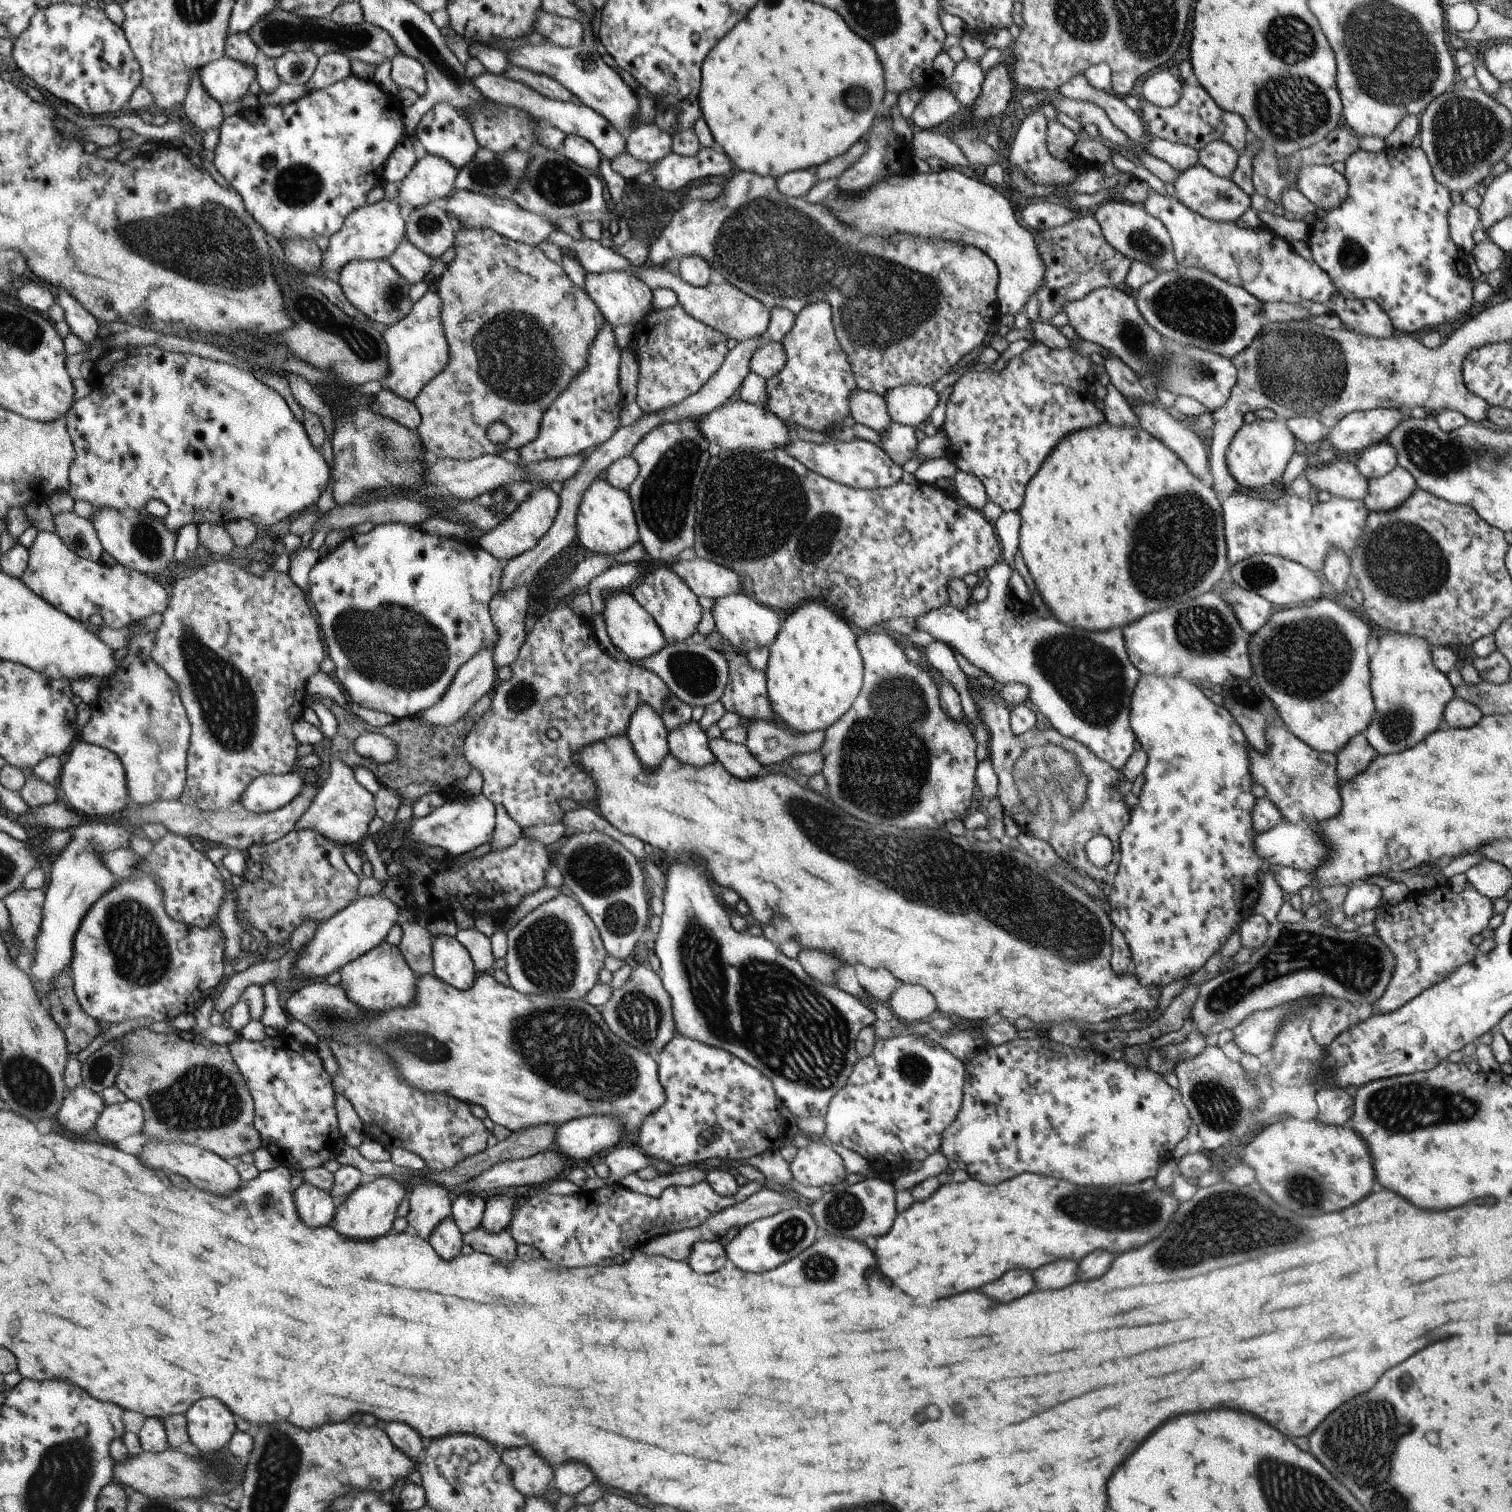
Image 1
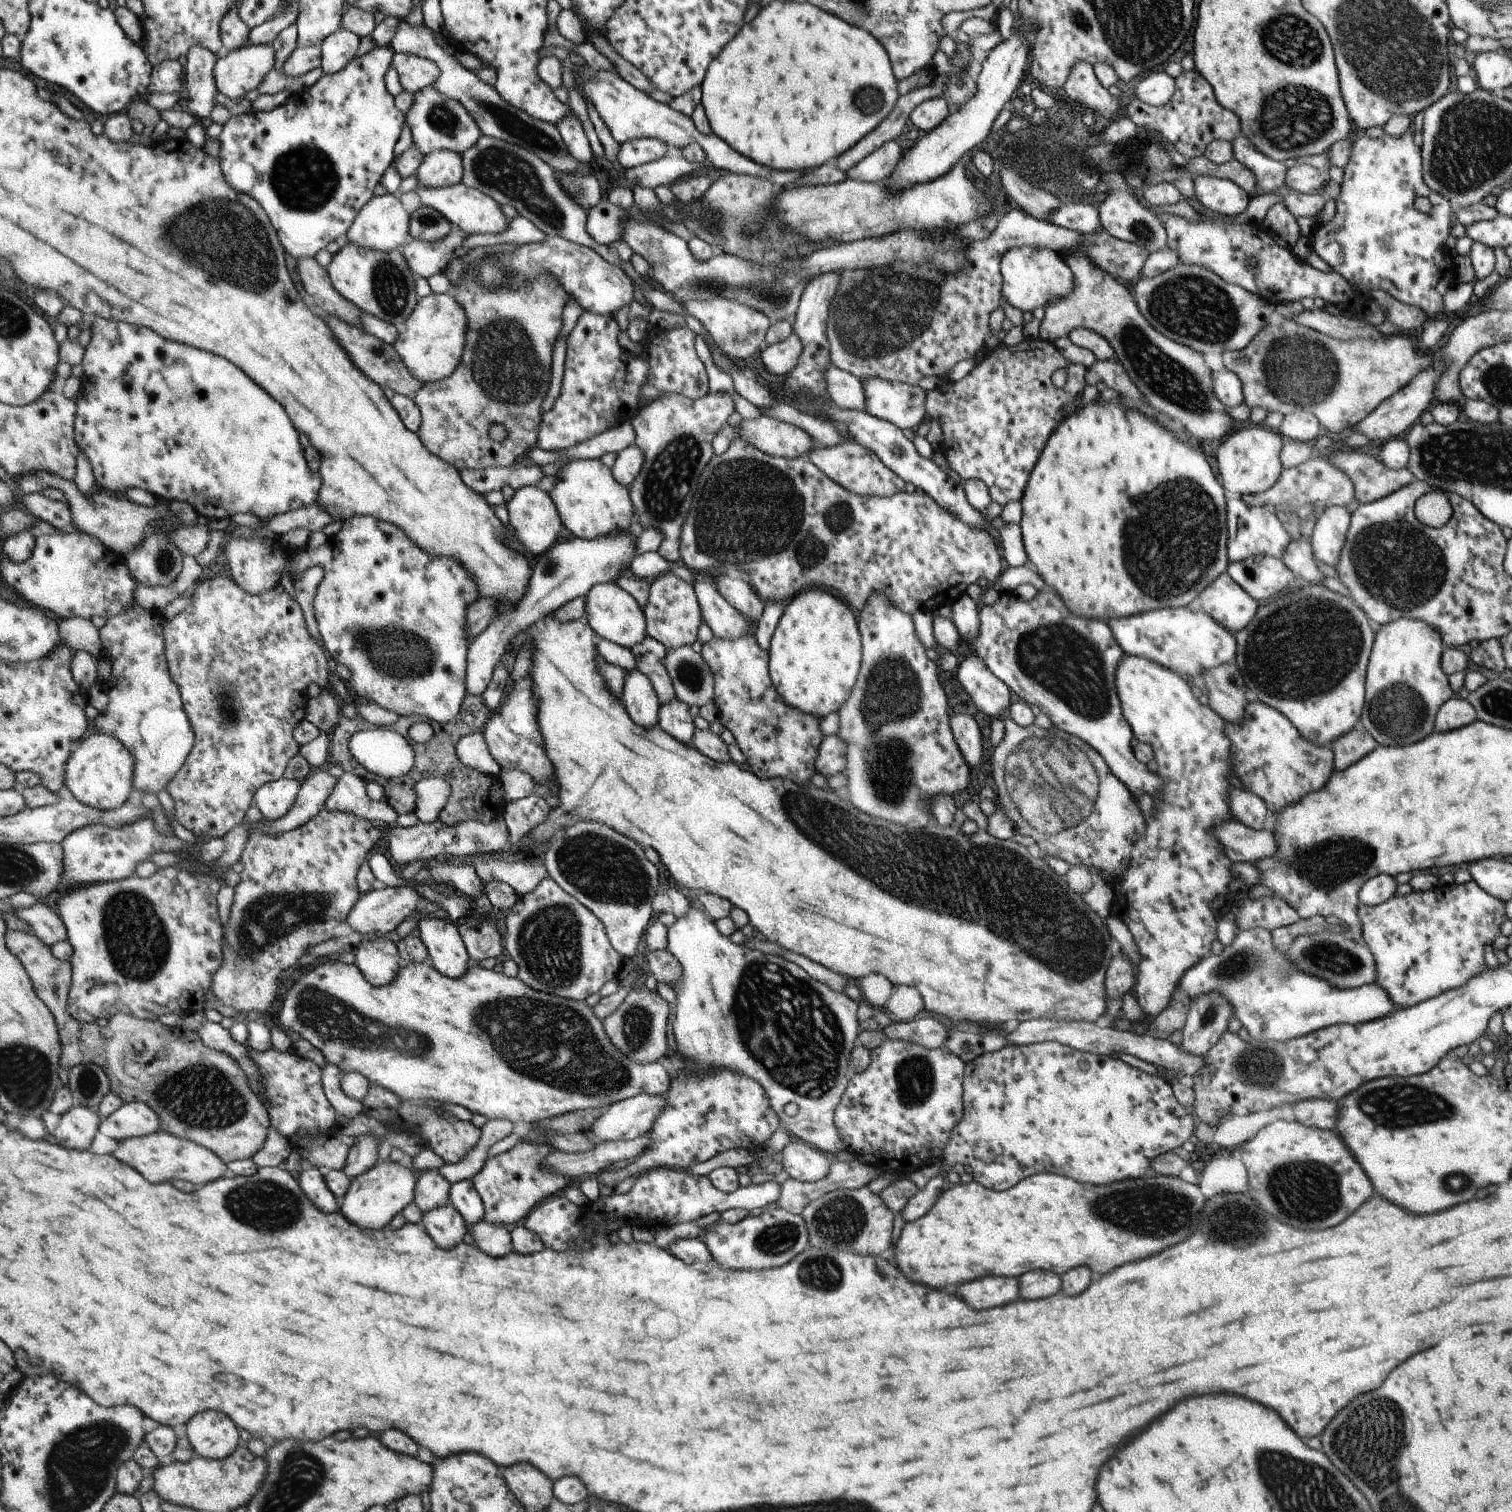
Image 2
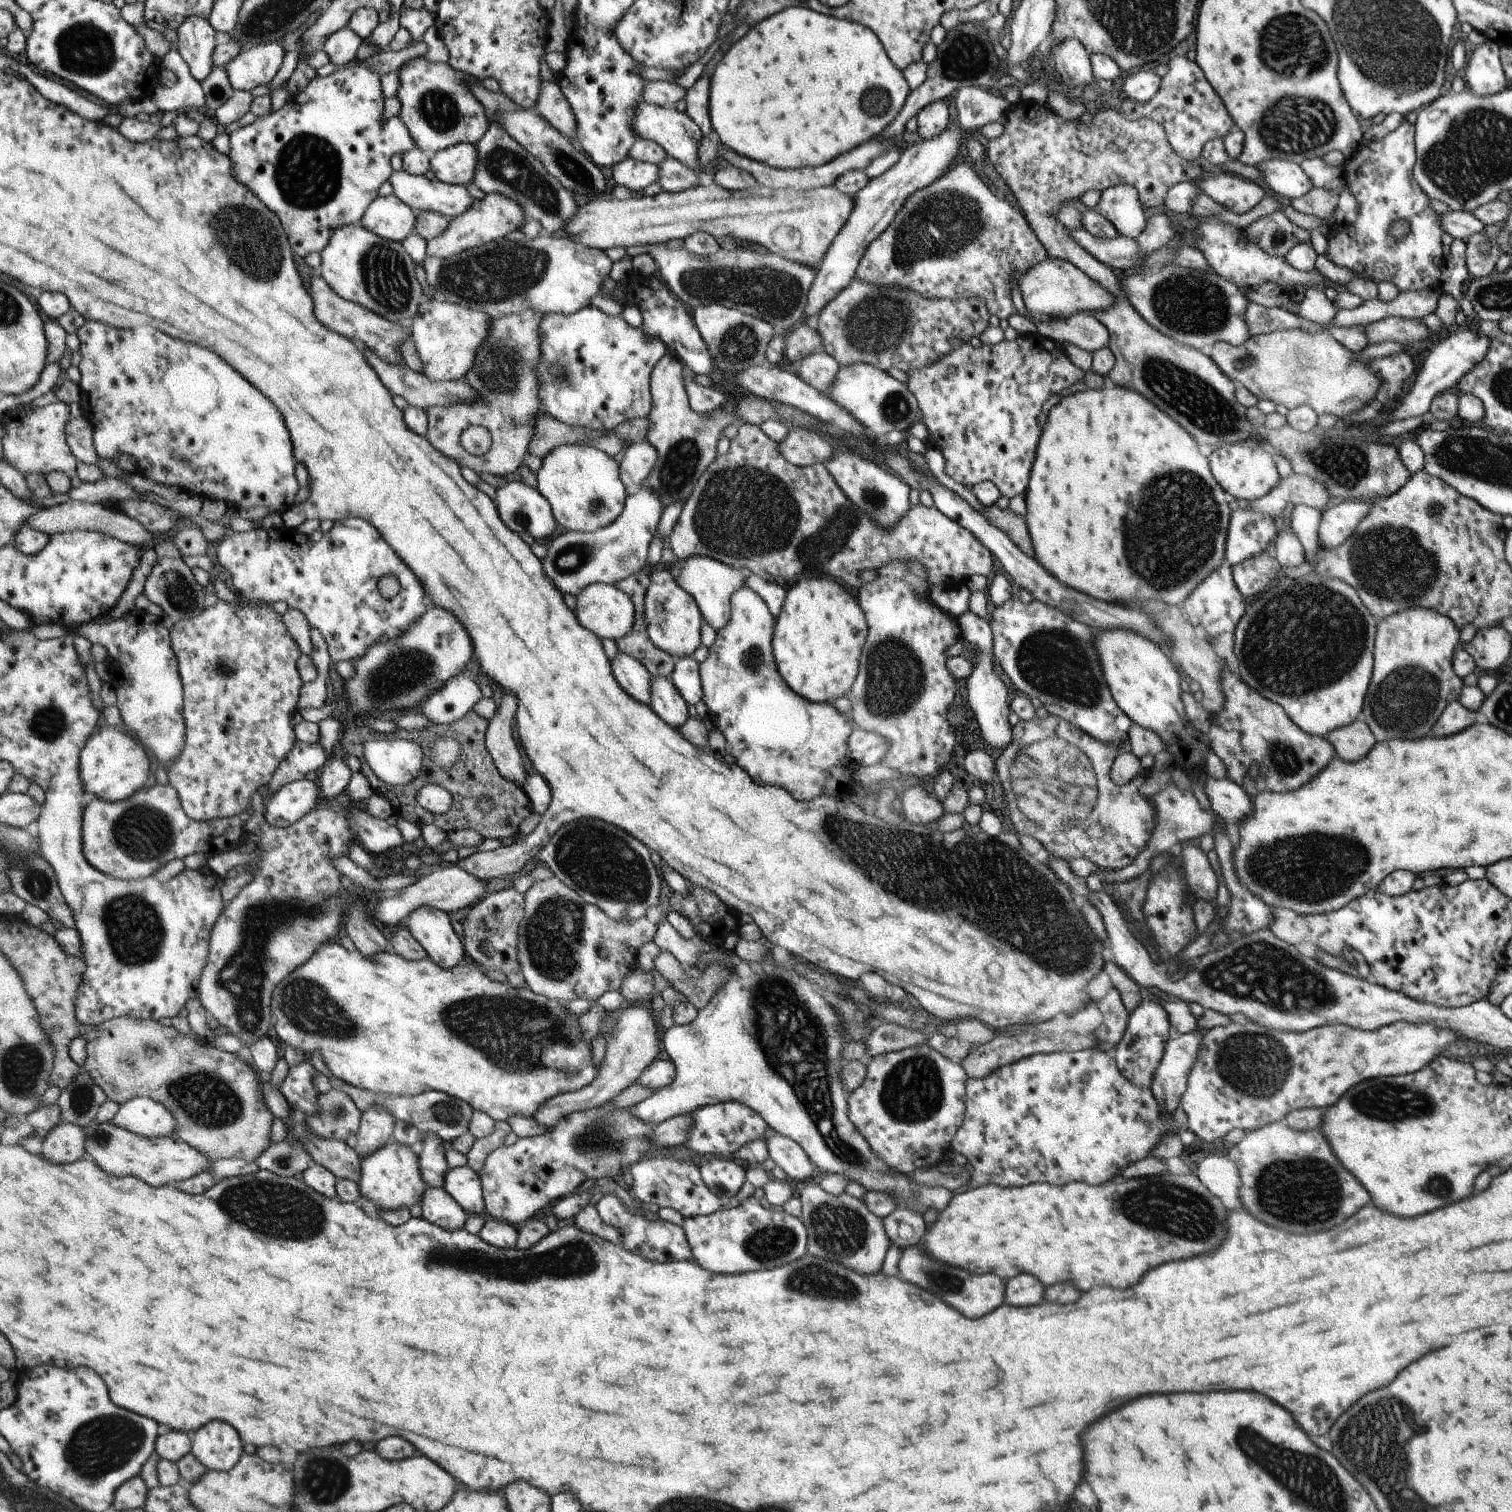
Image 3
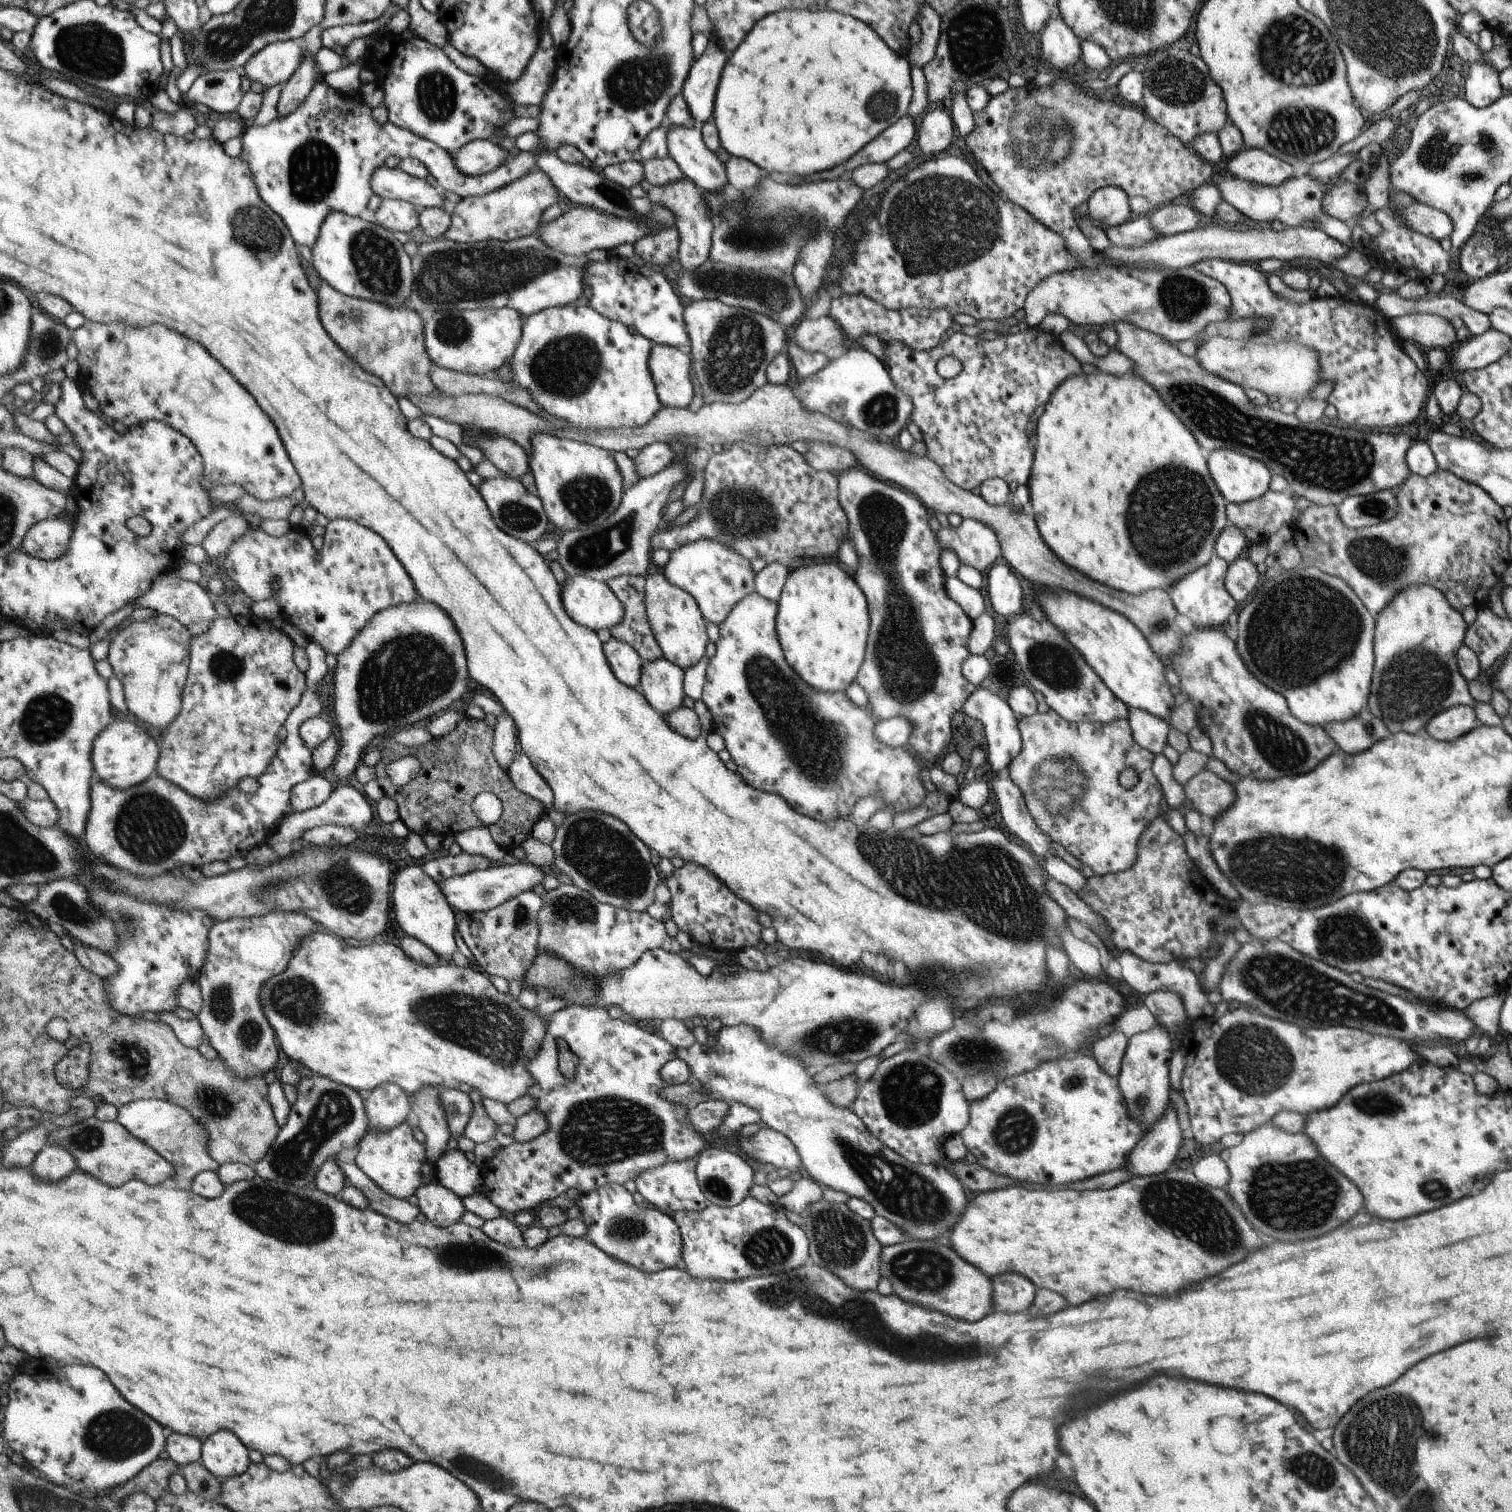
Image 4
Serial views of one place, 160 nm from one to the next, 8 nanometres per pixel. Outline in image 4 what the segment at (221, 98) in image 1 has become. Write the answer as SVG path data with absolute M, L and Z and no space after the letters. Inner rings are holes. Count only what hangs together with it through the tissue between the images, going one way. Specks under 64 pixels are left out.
M278 41L258 51L240 72L242 75L246 73L250 81L263 84L265 89L282 86L296 74L297 68L305 59L305 54L300 41Z

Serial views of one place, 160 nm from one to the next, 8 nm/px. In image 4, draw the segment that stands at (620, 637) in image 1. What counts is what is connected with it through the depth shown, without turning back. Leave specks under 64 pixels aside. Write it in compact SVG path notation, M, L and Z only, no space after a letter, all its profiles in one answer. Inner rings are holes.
M580 575L577 577L567 576L561 588L562 598L566 598L566 612L578 624L586 625L595 631L604 630L604 628L610 630L617 626L625 616L625 608L621 600L613 592L613 589L602 581Z

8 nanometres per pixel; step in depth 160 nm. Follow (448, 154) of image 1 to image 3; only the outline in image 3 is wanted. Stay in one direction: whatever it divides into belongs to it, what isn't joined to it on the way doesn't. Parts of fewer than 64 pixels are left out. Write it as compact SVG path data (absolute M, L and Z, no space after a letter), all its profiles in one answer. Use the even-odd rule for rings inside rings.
M424 56L403 63L397 75L399 87L395 97L401 104L397 116L406 124L417 148L430 159L438 151L460 143L475 145L484 136L490 118L469 87L469 81L476 81L476 77L457 71L448 62L430 62Z

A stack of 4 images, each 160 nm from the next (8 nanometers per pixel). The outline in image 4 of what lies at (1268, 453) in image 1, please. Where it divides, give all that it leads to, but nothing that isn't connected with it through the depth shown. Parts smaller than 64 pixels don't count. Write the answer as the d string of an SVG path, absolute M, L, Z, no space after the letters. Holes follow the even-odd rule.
M1216 449L1206 457L1210 474L1227 502L1245 503L1269 489L1272 472L1262 461L1230 449Z

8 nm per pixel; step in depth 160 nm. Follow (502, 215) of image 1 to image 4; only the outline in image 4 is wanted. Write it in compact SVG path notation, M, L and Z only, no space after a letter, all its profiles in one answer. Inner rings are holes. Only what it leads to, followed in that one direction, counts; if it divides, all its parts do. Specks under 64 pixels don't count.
M382 165L372 176L372 188L374 194L384 199L402 199L410 201L418 209L424 210L430 207L444 207L444 196L439 186L432 187L426 179L410 176L399 166L386 167Z

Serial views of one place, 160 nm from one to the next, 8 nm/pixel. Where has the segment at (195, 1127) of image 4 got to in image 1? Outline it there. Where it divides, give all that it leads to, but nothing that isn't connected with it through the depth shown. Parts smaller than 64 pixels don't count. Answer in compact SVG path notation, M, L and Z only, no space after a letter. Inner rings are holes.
M129 1099L106 1105L95 1125L96 1132L100 1134L102 1140L119 1142L144 1132L145 1110L137 1101Z

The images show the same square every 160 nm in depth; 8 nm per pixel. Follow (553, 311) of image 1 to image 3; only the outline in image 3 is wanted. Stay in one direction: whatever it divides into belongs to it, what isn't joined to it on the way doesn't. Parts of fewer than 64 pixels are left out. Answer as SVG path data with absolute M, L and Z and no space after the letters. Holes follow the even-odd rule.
M526 309L523 313L494 317L489 338L478 349L473 367L464 377L479 392L479 400L426 410L429 418L426 438L434 448L477 473L487 472L500 477L519 470L529 452L531 436L536 434L541 401L538 400L540 380L536 368L541 360L541 320L545 316ZM474 425L486 427L492 436L491 449L480 456L468 453L460 443L462 431Z

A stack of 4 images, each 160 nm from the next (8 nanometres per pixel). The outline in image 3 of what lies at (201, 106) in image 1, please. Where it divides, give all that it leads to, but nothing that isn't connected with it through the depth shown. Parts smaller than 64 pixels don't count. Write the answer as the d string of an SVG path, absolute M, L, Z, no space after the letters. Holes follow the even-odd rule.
M190 15L176 30L177 51L200 82L214 68L212 51L217 33L204 15Z

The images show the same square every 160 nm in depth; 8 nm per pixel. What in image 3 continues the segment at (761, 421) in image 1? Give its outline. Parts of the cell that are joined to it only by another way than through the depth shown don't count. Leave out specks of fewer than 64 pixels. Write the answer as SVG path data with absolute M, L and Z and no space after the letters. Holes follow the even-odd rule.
M792 429L781 444L781 453L786 460L799 467L827 463L832 457L830 442L810 429Z

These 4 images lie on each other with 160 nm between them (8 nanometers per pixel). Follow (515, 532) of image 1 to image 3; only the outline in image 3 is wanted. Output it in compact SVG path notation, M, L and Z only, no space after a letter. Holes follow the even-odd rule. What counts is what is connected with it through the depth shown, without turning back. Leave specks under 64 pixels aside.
M522 481L508 482L495 489L497 507L506 526L514 528L520 536L530 534L534 540L547 543L548 536L556 530L557 520L544 494Z

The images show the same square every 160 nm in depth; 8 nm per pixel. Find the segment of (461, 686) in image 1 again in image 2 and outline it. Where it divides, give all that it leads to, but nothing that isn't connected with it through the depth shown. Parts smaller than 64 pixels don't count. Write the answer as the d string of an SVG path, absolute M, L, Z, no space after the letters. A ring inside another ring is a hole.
M631 529L600 535L592 540L574 537L553 544L542 555L536 556L534 580L526 596L512 608L508 614L496 618L482 634L473 638L468 650L468 674L465 685L470 695L481 695L490 684L496 665L506 657L506 648L511 640L522 630L526 630L536 620L553 613L563 604L578 597L585 597L588 591L598 583L616 582L622 572L629 570L629 564L636 554L636 534Z

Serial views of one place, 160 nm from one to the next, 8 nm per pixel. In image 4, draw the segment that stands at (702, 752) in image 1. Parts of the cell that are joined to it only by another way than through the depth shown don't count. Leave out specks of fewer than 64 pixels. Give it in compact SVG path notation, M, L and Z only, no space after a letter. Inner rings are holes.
M663 656L644 662L638 689L662 716L682 706L684 671Z

